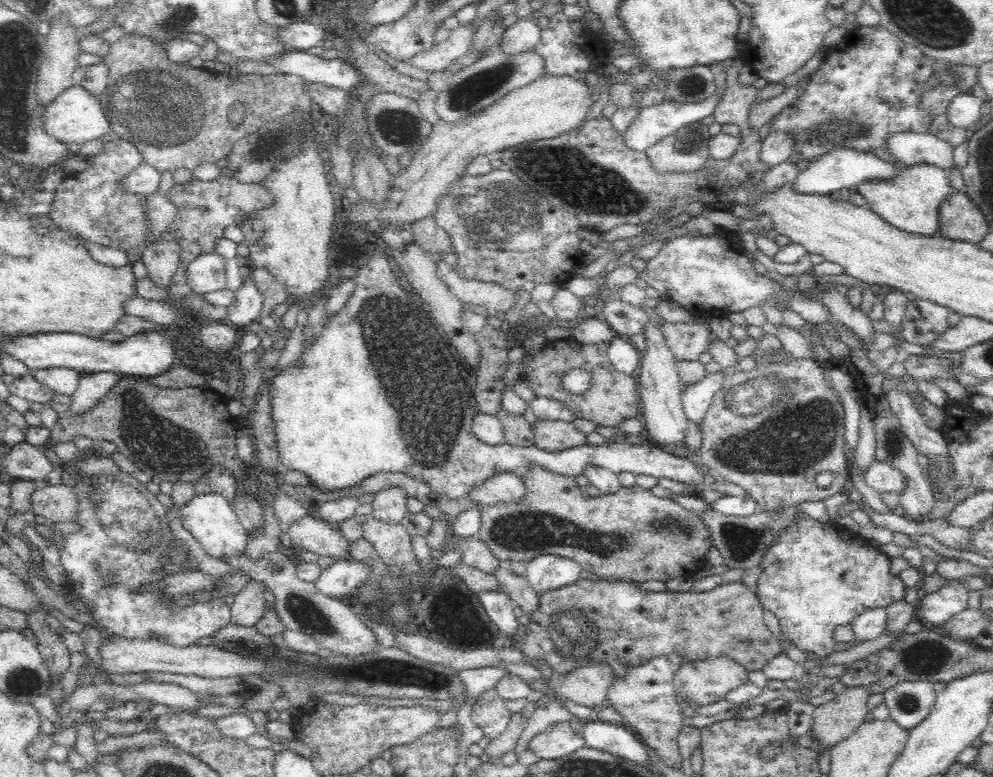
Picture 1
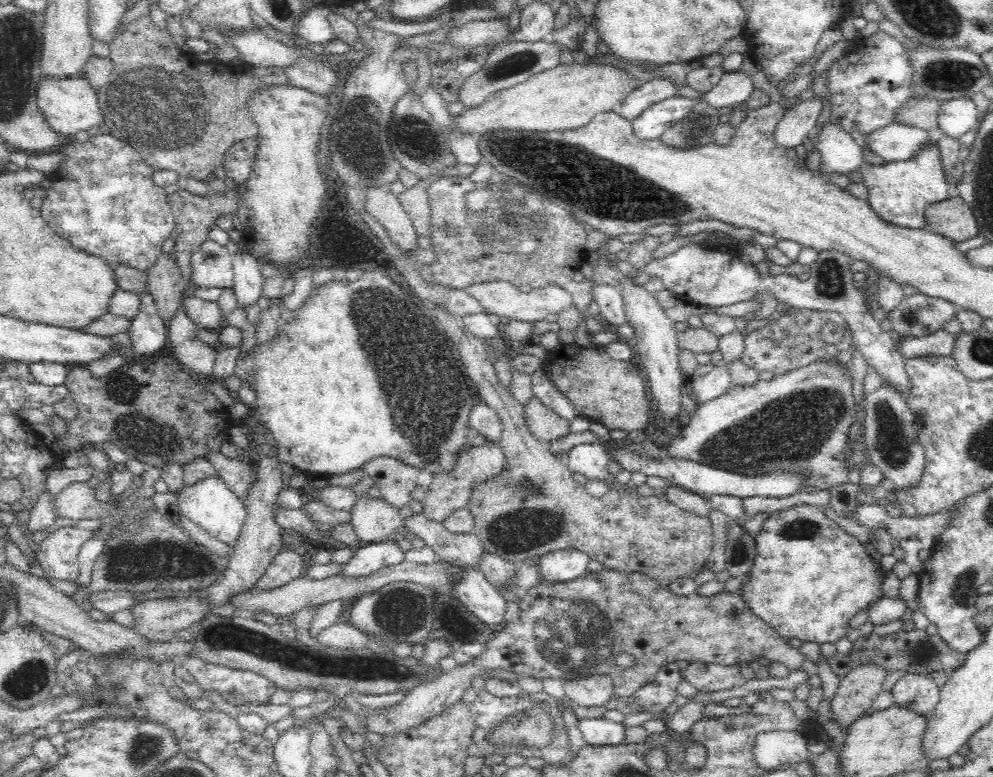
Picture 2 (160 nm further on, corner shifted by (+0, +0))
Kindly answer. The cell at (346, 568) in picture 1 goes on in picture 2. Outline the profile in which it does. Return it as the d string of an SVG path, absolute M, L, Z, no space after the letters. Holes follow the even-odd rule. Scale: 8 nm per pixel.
M396 540L369 543L368 546L355 549L352 559L343 566L344 576L370 576L382 567L400 564L405 553Z

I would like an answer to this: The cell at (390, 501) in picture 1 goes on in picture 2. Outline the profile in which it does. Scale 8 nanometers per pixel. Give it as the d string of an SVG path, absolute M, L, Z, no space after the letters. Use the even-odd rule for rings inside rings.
M376 456L364 462L359 470L380 486L381 498L398 510L408 505L421 469L391 456Z

